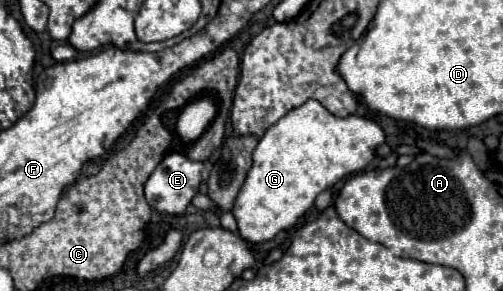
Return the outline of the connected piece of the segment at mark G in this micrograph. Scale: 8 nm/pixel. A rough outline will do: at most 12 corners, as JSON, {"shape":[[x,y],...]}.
{"shape":[[318,100],[258,140],[232,214],[246,242],[366,168],[384,130]]}

